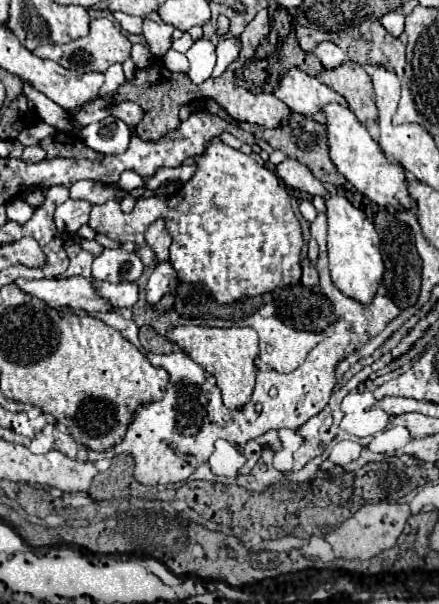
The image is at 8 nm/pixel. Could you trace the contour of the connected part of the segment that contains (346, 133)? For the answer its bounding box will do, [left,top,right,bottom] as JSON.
[324,104,416,210]

